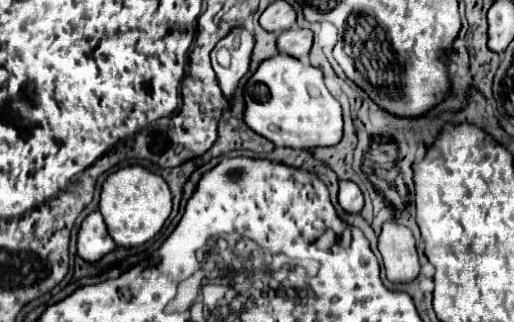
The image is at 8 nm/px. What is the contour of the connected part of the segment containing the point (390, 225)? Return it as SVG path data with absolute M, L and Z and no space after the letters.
M395 221L383 223L379 235L379 251L383 255L383 265L389 281L405 283L417 277L419 259L415 239L405 225L399 225Z

